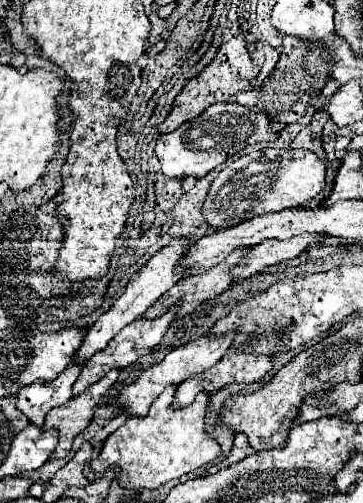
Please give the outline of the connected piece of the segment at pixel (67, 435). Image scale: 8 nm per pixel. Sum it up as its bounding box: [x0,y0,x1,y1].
[43,369,123,459]

